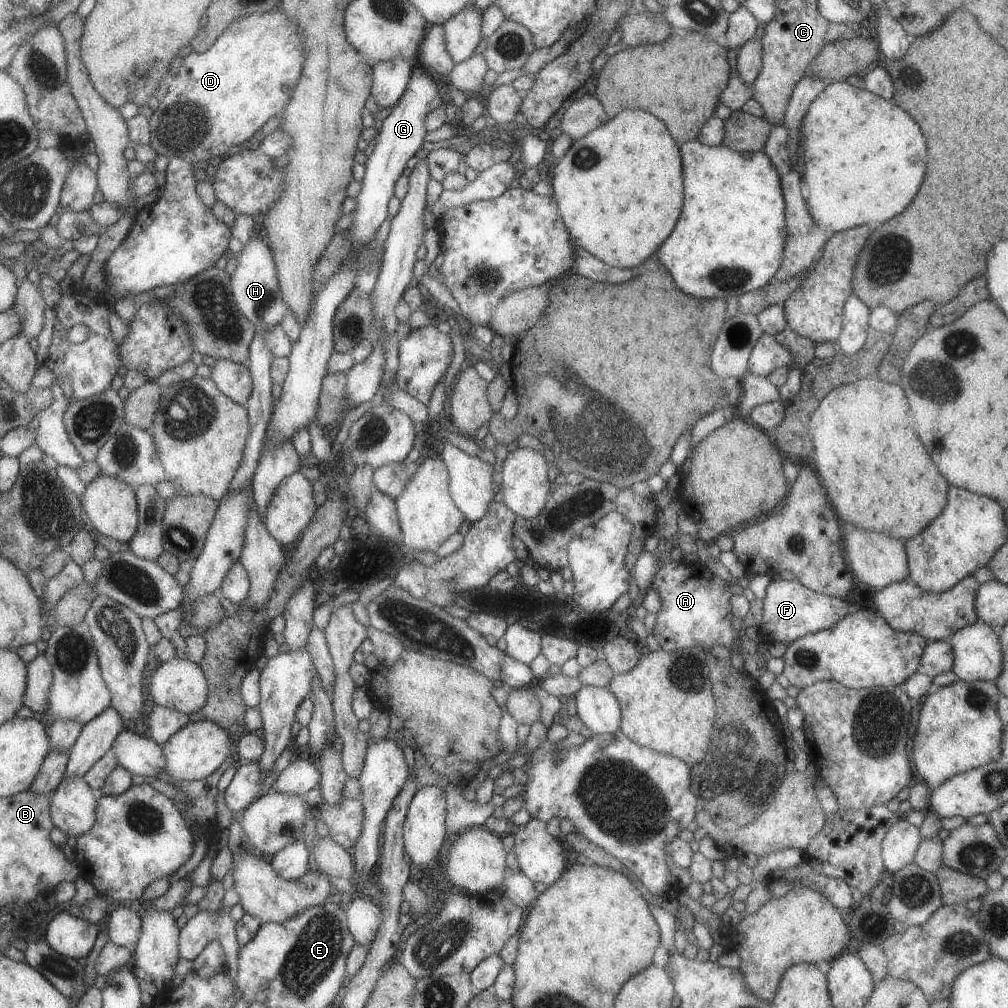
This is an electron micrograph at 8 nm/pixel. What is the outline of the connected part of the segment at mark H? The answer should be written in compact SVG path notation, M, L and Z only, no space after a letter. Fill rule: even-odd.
M255 235L251 237L237 254L233 255L237 261L236 269L230 276L230 289L237 310L256 329L263 325L277 325L281 320L286 304L281 298L277 284L276 266L269 248L263 247L261 239Z

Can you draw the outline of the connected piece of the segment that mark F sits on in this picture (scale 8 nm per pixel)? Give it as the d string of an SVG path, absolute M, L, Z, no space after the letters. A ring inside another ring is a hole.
M795 578L790 581L777 579L766 586L762 600L762 621L754 630L762 636L766 644L779 640L787 645L803 635L835 626L847 614L848 606L844 598L813 592Z

